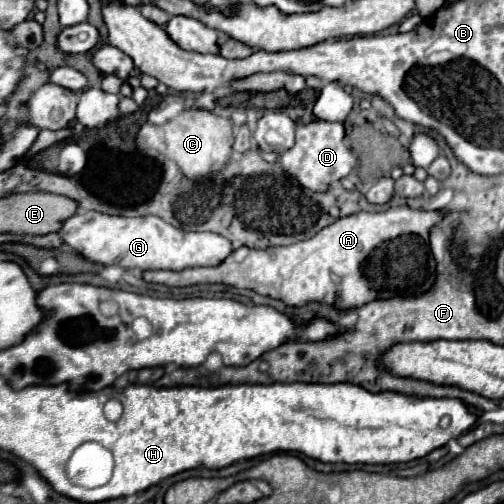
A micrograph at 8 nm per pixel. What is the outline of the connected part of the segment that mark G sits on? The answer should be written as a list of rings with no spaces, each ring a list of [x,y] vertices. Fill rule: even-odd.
[[[98,211],[74,213],[60,227],[60,237],[64,247],[76,251],[80,257],[110,265],[118,263],[124,269],[170,269],[182,271],[184,267],[208,267],[222,263],[230,253],[232,245],[226,237],[216,233],[186,233],[174,229],[160,217],[110,217]]]

